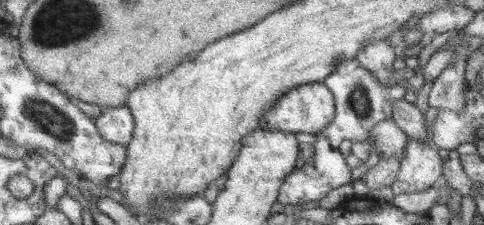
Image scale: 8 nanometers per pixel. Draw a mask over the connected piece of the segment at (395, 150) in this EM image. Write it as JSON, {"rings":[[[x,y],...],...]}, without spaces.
{"rings":[[[393,118],[377,122],[371,127],[368,133],[368,140],[365,142],[368,147],[375,149],[379,160],[403,157],[401,149],[405,148],[408,143],[408,135],[397,126]]]}

